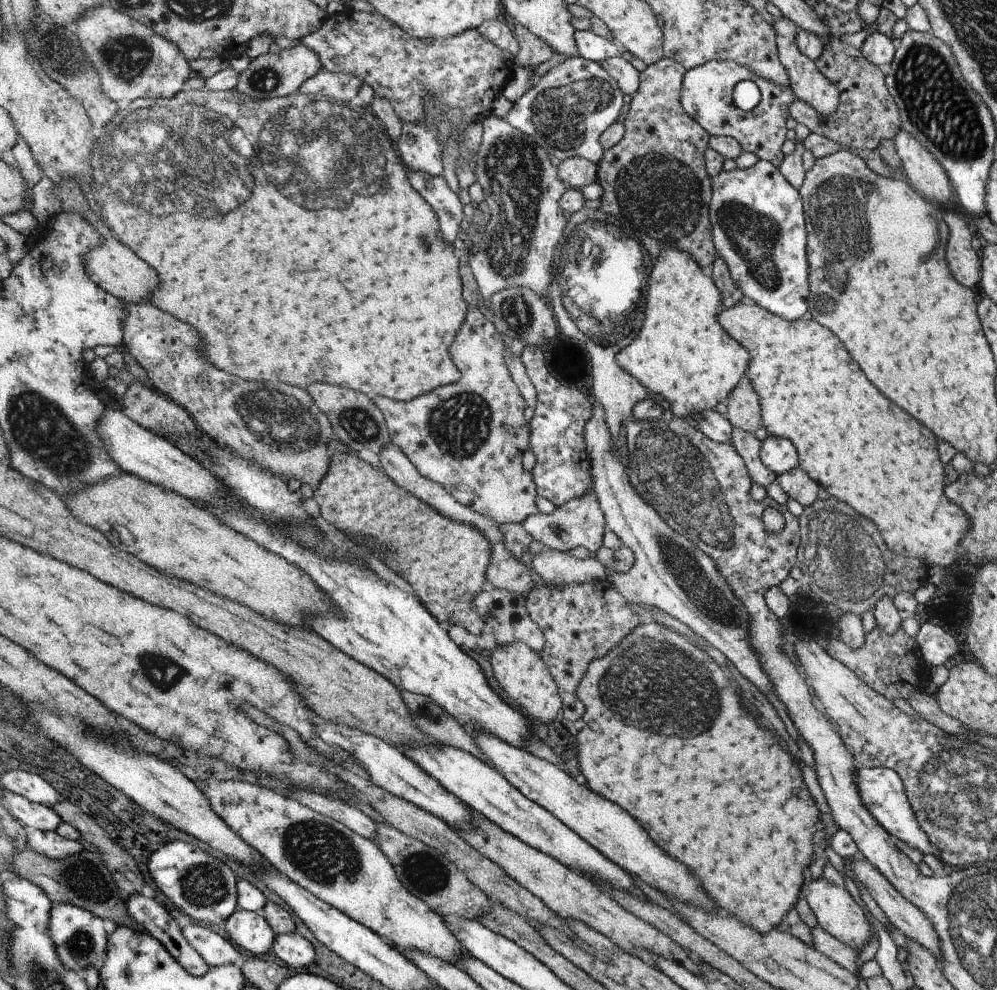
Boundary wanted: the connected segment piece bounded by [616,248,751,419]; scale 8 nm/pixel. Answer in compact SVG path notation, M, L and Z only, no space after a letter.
M667 248L664 251L660 251L657 256L657 262L654 264L652 269L652 274L649 274L649 278L646 281L646 288L644 294L644 304L645 304L645 319L642 328L639 330L638 336L627 346L624 347L616 355L616 360L618 364L627 370L633 377L636 377L643 388L647 388L653 393L662 394L672 406L670 410L672 416L684 418L686 415L701 414L701 412L706 409L714 409L715 406L726 398L731 390L740 382L740 379L746 374L749 368L749 362L751 359L750 353L744 346L742 346L738 341L735 341L727 332L722 328L722 325L718 322L718 315L723 309L721 292L718 287L715 286L714 281L711 279L709 272L706 272L700 268L700 265L691 257L690 253L686 251Z

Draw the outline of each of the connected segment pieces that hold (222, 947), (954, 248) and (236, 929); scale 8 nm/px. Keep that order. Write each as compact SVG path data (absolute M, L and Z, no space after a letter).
M185 926L183 928L186 940L205 958L210 967L221 967L222 965L236 965L239 959L238 950L224 940L222 936L214 934L208 928L200 926Z
M958 212L944 213L943 218L950 230L946 252L950 272L960 284L972 288L980 282L981 255L970 243L973 236L968 222Z
M238 909L225 920L224 928L236 946L252 952L254 956L271 952L274 936L262 911Z

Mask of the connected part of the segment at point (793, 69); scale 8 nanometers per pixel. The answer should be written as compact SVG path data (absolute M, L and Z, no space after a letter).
M784 15L775 20L775 41L777 44L779 59L789 76L789 86L798 99L804 100L804 102L813 106L817 110L818 116L823 119L826 115L834 112L838 106L838 87L831 80L828 80L818 68L816 68L815 61L800 52L795 41L795 36L798 31L796 23L792 22L792 19L786 18Z

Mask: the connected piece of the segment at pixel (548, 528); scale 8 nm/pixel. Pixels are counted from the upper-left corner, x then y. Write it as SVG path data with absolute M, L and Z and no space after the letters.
M593 488L588 494L577 499L569 500L557 506L552 514L536 513L525 518L523 527L534 540L543 542L548 549L562 551L566 553L576 546L584 546L589 552L596 553L602 546L604 530L607 530L604 513L600 508L598 496L593 492Z

